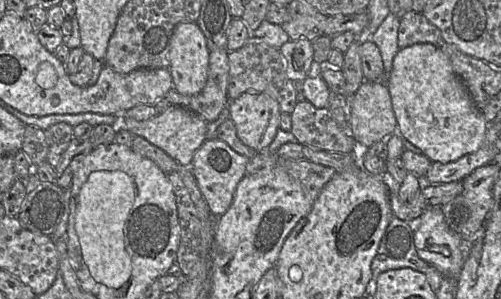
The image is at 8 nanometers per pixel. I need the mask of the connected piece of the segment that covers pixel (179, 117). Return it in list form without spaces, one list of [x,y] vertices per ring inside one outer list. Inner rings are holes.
[[[170,106],[166,111],[163,113],[157,114],[152,119],[147,121],[137,121],[130,117],[126,117],[126,115],[114,115],[119,116],[119,126],[117,128],[125,128],[134,136],[140,136],[150,142],[152,145],[160,148],[163,150],[167,155],[169,155],[172,159],[174,159],[179,165],[183,167],[190,167],[191,162],[194,157],[196,151],[202,146],[202,144],[207,140],[206,133],[207,133],[207,124],[203,118],[201,118],[196,113],[185,109],[179,106]]]

